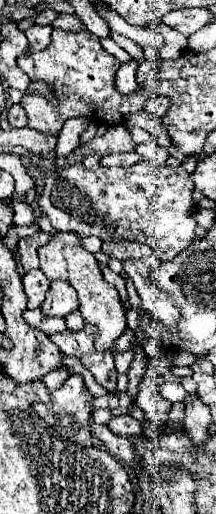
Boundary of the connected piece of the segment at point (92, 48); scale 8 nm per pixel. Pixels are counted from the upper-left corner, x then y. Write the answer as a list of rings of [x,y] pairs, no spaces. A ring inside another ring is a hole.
[[[54,28],[52,42],[42,52],[32,52],[30,56],[20,56],[18,66],[30,76],[30,80],[44,80],[56,94],[56,106],[52,106],[42,96],[24,96],[22,108],[28,116],[28,128],[58,136],[60,128],[68,118],[90,118],[92,122],[118,124],[124,116],[134,112],[134,94],[118,94],[114,88],[114,74],[118,70],[118,60],[110,56],[102,46],[98,36],[90,32],[64,32]]]

